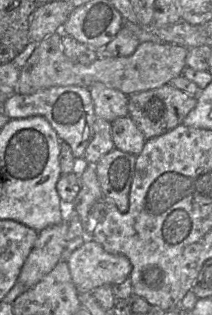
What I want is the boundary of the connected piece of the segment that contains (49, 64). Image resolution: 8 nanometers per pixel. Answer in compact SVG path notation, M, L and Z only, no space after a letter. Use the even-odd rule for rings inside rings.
M56 32L42 41L40 41L25 63L20 69L19 79L17 82L17 93L30 95L40 90L47 89L56 86L79 86L89 88L93 84L99 82L108 87L121 91L127 96L131 96L135 93L159 88L163 85L170 84L171 81L182 75L186 65L186 57L189 49L184 46L166 43L166 42L142 42L138 45L136 50L126 57L112 57L99 52L99 57L88 65L83 65L77 62L71 61L62 51L62 32Z

